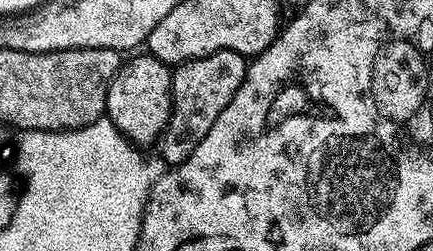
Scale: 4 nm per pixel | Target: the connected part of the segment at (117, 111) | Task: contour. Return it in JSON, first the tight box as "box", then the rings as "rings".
{"box":[105,53,173,148],"rings":[[[141,53],[133,56],[138,58],[130,62],[128,59],[111,80],[105,113],[120,134],[138,147],[145,148],[148,142],[156,143],[169,124],[173,111],[173,70],[152,54]]]}

